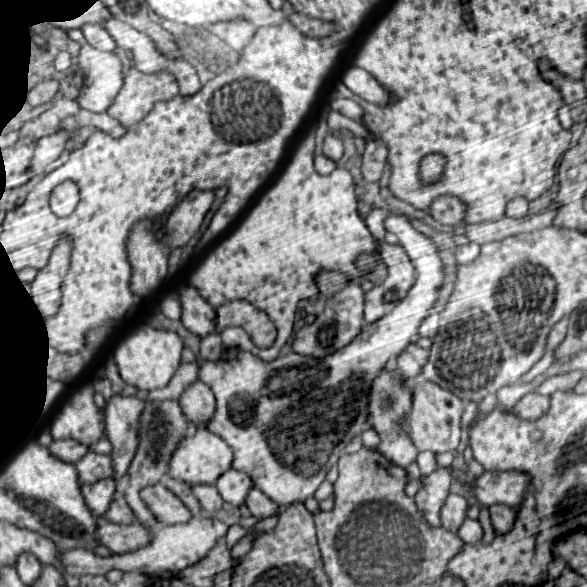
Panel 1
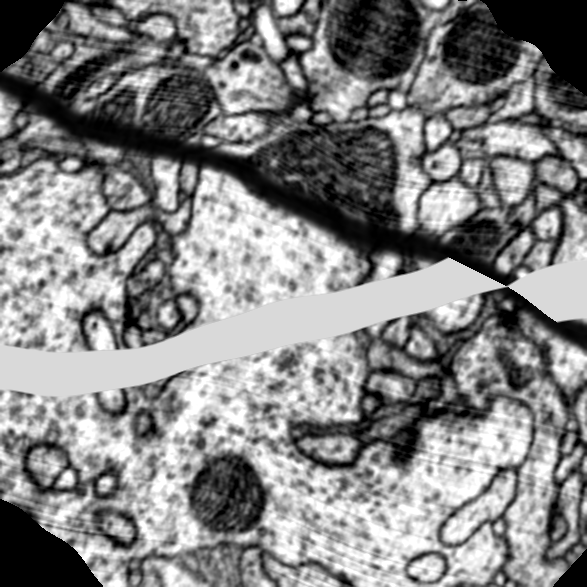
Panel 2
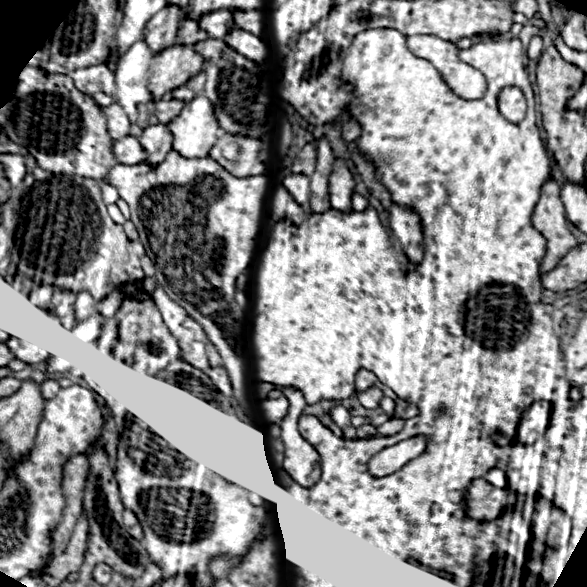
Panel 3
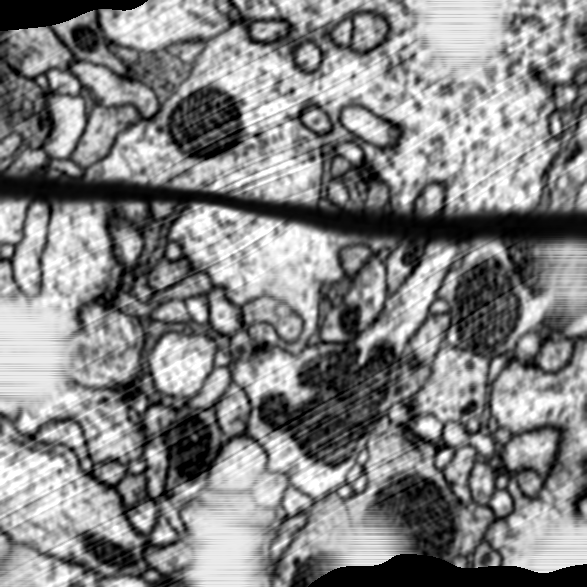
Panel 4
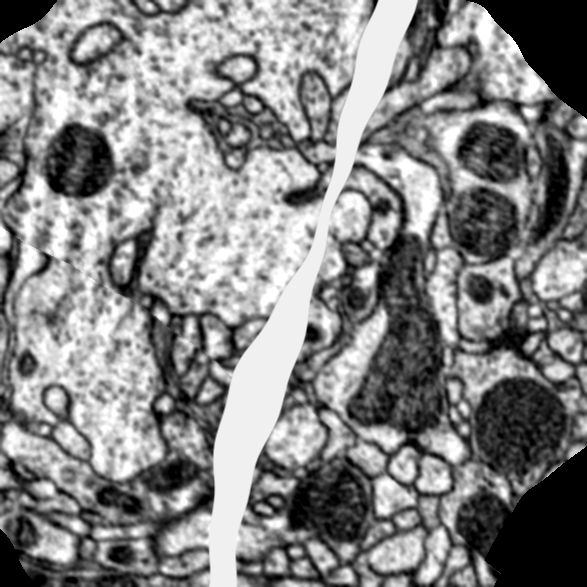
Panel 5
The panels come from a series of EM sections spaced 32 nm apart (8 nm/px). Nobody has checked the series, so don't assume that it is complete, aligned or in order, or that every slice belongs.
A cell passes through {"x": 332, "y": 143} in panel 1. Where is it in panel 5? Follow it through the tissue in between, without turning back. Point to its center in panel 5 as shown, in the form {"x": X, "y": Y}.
{"x": 240, "y": 134}

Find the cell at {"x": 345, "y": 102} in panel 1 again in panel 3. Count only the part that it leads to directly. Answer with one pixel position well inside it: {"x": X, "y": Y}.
{"x": 393, "y": 426}

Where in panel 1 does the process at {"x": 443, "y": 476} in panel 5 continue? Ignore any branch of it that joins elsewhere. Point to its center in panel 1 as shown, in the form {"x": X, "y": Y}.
{"x": 262, "y": 506}

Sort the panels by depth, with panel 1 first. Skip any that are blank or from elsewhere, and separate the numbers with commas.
1, 4, 2, 3, 5

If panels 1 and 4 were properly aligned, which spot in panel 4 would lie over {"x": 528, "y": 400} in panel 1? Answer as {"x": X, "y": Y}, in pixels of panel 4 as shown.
{"x": 548, "y": 348}

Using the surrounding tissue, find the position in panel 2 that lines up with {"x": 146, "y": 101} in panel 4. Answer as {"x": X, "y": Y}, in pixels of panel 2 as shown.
{"x": 251, "y": 560}

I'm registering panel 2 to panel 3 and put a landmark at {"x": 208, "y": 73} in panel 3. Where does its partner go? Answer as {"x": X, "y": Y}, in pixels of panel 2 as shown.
{"x": 498, "y": 210}

